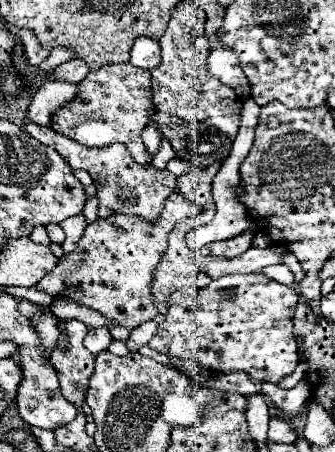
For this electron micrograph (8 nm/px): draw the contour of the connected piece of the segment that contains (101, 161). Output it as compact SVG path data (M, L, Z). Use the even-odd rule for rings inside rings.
M25 120L25 130L37 138L41 144L55 148L71 168L83 168L91 174L93 184L97 186L97 216L109 218L113 214L131 214L143 220L155 222L165 206L167 196L175 190L175 176L169 170L157 170L153 164L137 164L123 144L111 144L105 148L87 148L79 142L59 136L53 128L41 128Z

